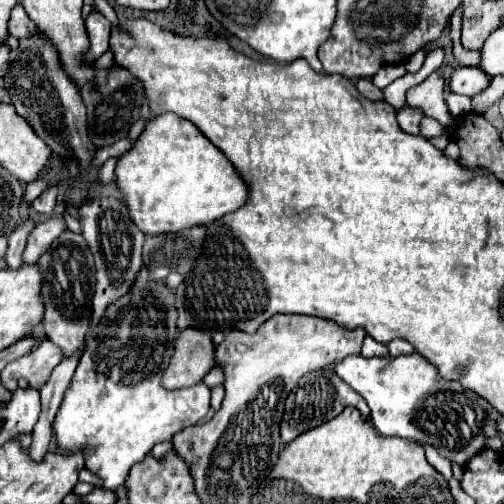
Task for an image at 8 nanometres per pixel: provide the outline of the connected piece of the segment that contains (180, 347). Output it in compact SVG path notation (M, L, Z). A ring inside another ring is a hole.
M185 328L175 340L175 352L163 372L163 388L175 390L195 386L213 368L215 346L207 330Z

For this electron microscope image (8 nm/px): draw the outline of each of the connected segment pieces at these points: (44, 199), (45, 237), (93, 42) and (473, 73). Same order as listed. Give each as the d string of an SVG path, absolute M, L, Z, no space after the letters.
M47 188L35 202L33 202L33 212L39 214L39 216L51 216L53 210L55 210L55 204L57 204L57 188Z
M51 216L51 218L39 222L39 224L31 230L31 234L29 234L29 238L27 238L27 246L25 246L25 250L23 250L23 264L35 264L35 262L39 260L39 256L41 256L45 250L49 250L51 242L53 242L65 228L67 228L67 226L65 226L63 216Z
M91 12L89 18L85 20L85 26L87 26L87 34L89 34L89 50L85 52L83 60L87 64L91 64L91 62L95 62L95 58L99 58L103 52L109 50L111 24L103 14Z
M463 66L463 68L457 68L451 78L449 78L449 90L455 92L455 94L465 94L465 96L475 96L479 92L483 92L489 84L489 76L481 70L481 68L475 68L475 66Z

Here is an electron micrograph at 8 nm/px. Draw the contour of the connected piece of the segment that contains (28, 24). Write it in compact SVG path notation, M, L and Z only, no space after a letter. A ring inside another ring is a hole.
M17 4L11 10L11 18L9 18L9 34L15 38L29 38L35 34L35 22L31 22L31 18L27 16L25 8L21 4Z

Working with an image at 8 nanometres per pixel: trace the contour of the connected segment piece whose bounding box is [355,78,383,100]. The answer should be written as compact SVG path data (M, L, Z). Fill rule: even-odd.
M365 78L365 80L357 80L355 86L357 86L359 92L365 94L365 98L371 98L371 100L381 100L381 98L383 98L383 92L381 92L369 78Z

